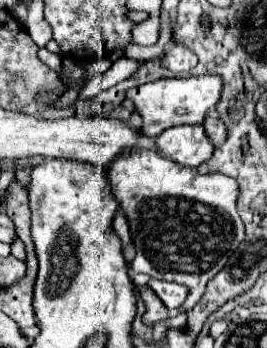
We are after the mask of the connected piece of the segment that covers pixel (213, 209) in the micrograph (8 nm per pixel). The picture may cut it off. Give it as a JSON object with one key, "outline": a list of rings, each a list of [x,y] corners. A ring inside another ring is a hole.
{"outline":[[[144,148],[118,154],[106,172],[136,248],[130,268],[188,286],[190,300],[184,304],[184,310],[192,308],[202,298],[208,280],[224,268],[228,254],[244,238],[244,224],[236,212],[236,180],[224,174],[196,174],[196,170],[182,168]]]}

